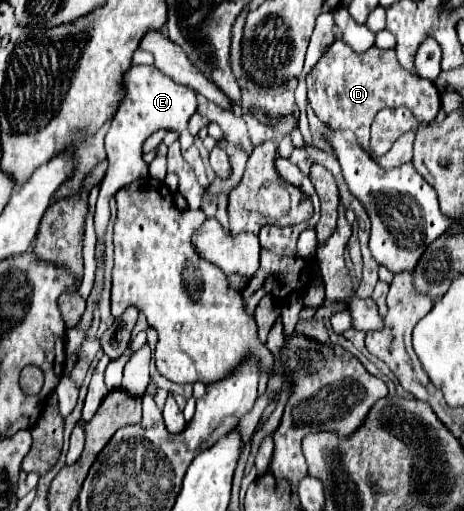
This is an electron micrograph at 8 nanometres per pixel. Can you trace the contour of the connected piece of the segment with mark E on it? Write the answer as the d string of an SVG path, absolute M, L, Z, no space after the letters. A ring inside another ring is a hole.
M134 65L126 73L124 83L126 83L126 97L120 103L120 107L112 119L110 131L106 133L106 139L104 139L104 147L106 147L106 155L108 155L106 159L108 159L110 167L102 181L98 203L96 203L94 221L96 221L98 239L104 237L104 231L106 231L108 219L110 219L110 207L108 207L110 197L116 191L120 191L120 187L126 187L128 183L148 175L146 163L142 161L142 143L160 129L178 133L181 149L188 149L194 143L194 137L188 131L188 121L196 113L198 101L196 101L196 93L190 87L174 83L172 79L168 79L168 75L164 75L154 65L152 67Z

